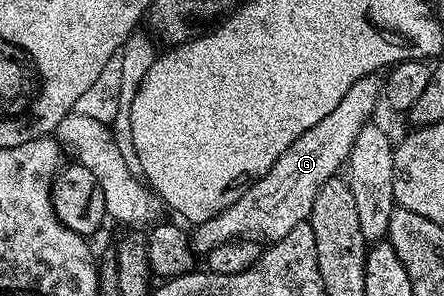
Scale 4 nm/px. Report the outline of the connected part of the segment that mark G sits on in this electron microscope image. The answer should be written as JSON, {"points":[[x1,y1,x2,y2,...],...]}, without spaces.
{"points":[[373,75,358,79,358,83,354,83,354,87,346,91,346,95,342,95,342,103,338,103,338,107,334,107,334,111,330,111,326,119,314,123,310,131,302,131,302,135,298,135,298,139,294,139,294,143,290,143,290,147,286,147,286,151,278,155,278,163,274,163,274,167,270,167,270,171,266,171,262,179,258,179,242,195,238,195,238,199,234,199,234,203,230,203,226,211,214,215,214,219,199,222,193,228,196,230,191,230,190,240,193,253,206,255,214,251,218,243,237,239,259,239,264,243,281,241,286,235,290,235,290,231,294,231,294,227,305,224,312,213,314,199,318,199,318,191,322,191,322,183,337,176,345,168,350,151,354,147,354,139,358,137,358,131,373,120,372,108,375,107,376,100,379,102,381,97,382,81,379,76]]}

